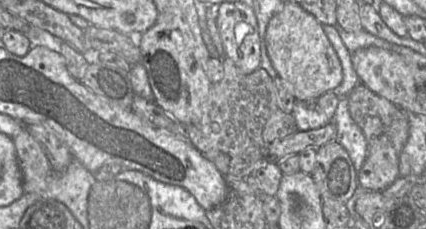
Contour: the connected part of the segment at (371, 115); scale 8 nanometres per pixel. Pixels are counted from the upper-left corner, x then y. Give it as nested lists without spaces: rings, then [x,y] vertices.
[[[362,83],[349,94],[348,104],[350,115],[363,132],[368,144],[366,159],[358,171],[359,188],[363,190],[386,189],[399,175],[399,158],[409,137],[408,114]]]

